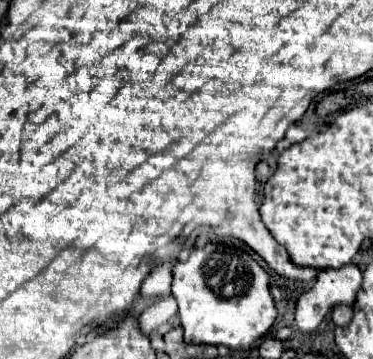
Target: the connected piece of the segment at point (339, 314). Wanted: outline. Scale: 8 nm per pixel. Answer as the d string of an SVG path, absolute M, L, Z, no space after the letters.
M342 305L342 307L334 307L332 321L334 321L336 325L340 325L340 327L346 327L346 325L352 321L352 315L354 315L352 307L346 307L346 305Z

